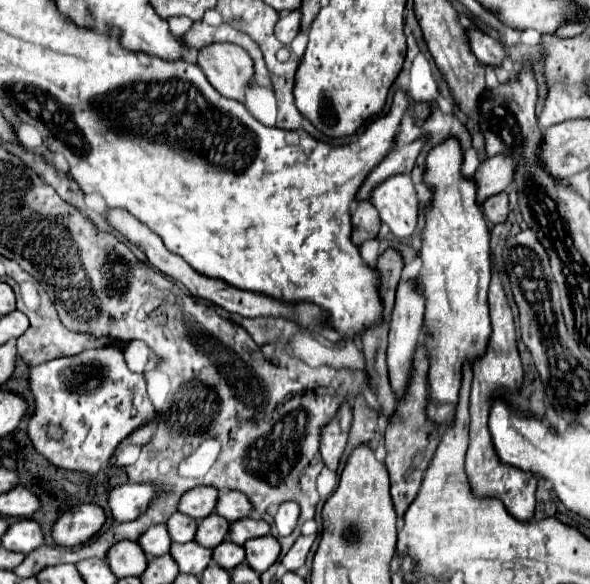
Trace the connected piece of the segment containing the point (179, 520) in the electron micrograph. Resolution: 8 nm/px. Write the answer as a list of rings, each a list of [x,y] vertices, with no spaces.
[[[175,512],[167,520],[167,530],[173,542],[191,542],[195,538],[195,526],[197,526],[197,520],[187,518],[185,514],[179,514],[179,512]]]

